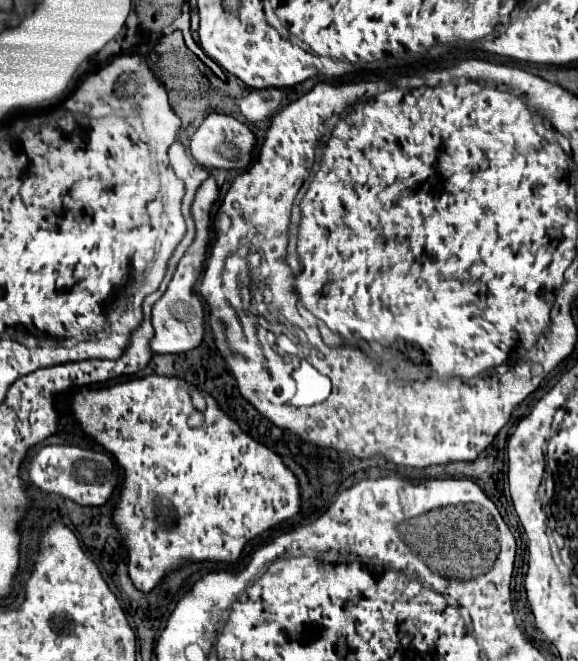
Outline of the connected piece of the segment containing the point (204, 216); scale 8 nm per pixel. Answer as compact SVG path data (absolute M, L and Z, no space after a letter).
M207 178L195 194L195 200L191 204L191 214L193 214L193 222L195 222L195 240L191 242L191 246L185 250L183 258L177 264L177 270L169 282L169 288L165 290L165 294L155 302L153 306L153 328L155 334L151 338L151 350L157 354L181 354L181 352L189 352L195 346L201 344L203 340L203 304L199 300L199 296L193 292L197 276L201 274L201 266L203 266L203 258L205 258L205 250L207 250L207 242L209 242L209 212L213 202L217 200L219 190L213 178Z

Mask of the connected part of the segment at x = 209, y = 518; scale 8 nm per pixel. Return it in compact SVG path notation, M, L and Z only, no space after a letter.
M151 374L151 376L143 376L143 378L133 378L133 380L125 380L125 382L117 382L113 386L107 386L107 388L101 388L101 390L85 390L85 392L73 392L71 394L71 404L69 404L69 410L71 414L75 414L75 420L79 422L81 430L91 436L97 444L101 444L107 452L111 452L115 458L117 458L117 464L119 468L123 470L123 486L121 486L121 492L119 492L119 498L113 506L113 512L111 512L111 522L117 530L117 536L119 536L119 542L125 546L127 550L127 558L129 558L129 578L133 580L135 588L141 590L141 592L151 592L161 580L163 576L169 576L171 572L183 568L183 564L189 564L189 562L203 562L203 560L211 560L211 562L227 562L227 564L235 564L245 548L245 544L249 540L253 540L255 536L279 526L281 522L289 520L289 518L295 518L299 512L301 512L301 488L299 488L299 480L295 478L293 470L289 466L285 466L285 462L281 460L281 456L277 452L273 452L271 448L263 446L261 442L257 442L255 438L251 438L245 430L241 430L239 422L233 420L227 412L223 412L223 408L219 406L219 402L211 396L211 394L205 394L205 410L203 410L203 424L197 426L197 428L191 428L187 424L189 416L197 410L195 404L193 404L193 392L199 390L195 388L193 384L185 384L173 376L157 376L157 374Z

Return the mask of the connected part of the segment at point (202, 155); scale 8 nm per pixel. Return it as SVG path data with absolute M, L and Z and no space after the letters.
M209 114L201 126L193 132L189 138L189 150L195 162L203 168L225 168L225 170L243 170L251 162L251 150L255 146L255 136L253 132L239 120L227 114Z

